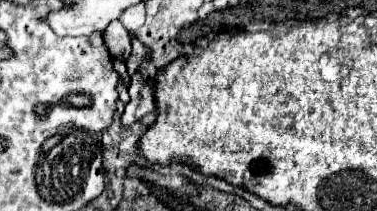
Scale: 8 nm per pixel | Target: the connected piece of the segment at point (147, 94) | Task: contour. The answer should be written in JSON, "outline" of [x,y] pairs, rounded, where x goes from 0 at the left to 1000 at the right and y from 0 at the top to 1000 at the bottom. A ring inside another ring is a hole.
{"outline":[[[358,346],[342,393],[342,450],[347,479],[332,507],[332,536],[321,545],[326,592],[347,592],[369,564],[379,564],[385,536],[411,517],[411,431],[395,374],[385,374],[374,346]]]}

